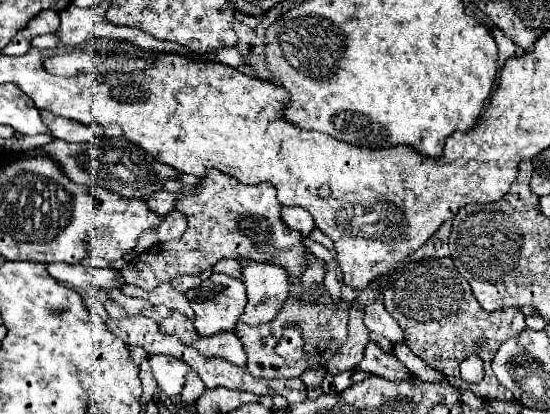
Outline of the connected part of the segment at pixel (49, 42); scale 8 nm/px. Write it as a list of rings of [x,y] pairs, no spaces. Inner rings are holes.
[[[56,32],[54,34],[46,34],[46,36],[38,36],[38,38],[32,40],[34,48],[56,48],[60,44],[62,44],[62,40],[58,38]]]

